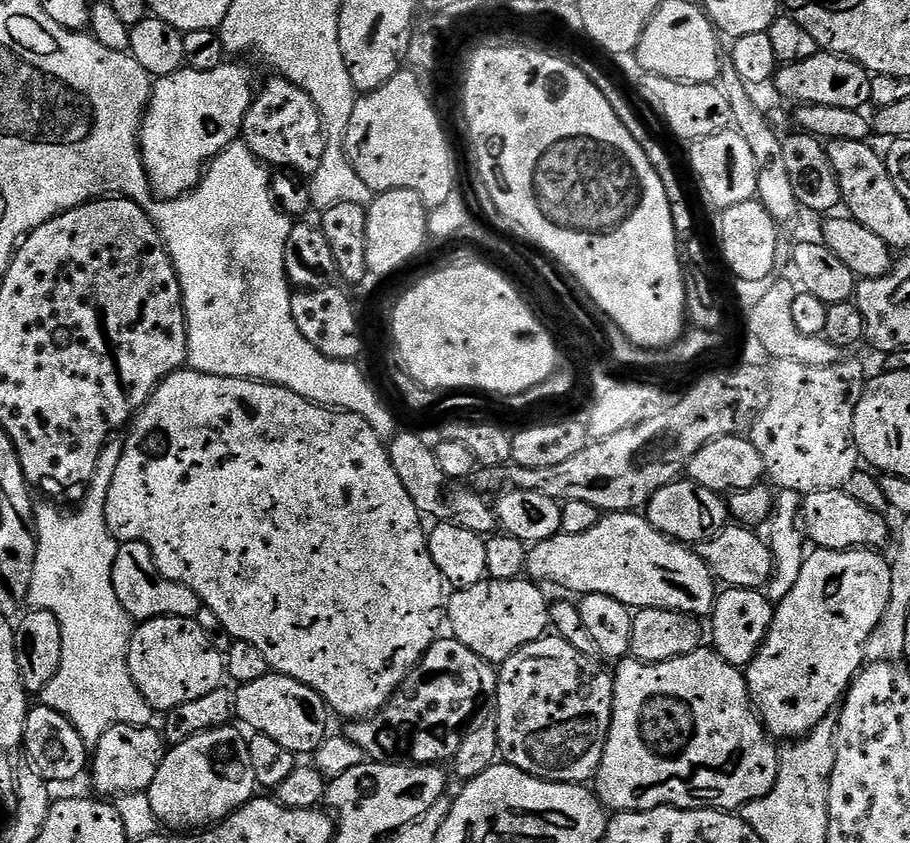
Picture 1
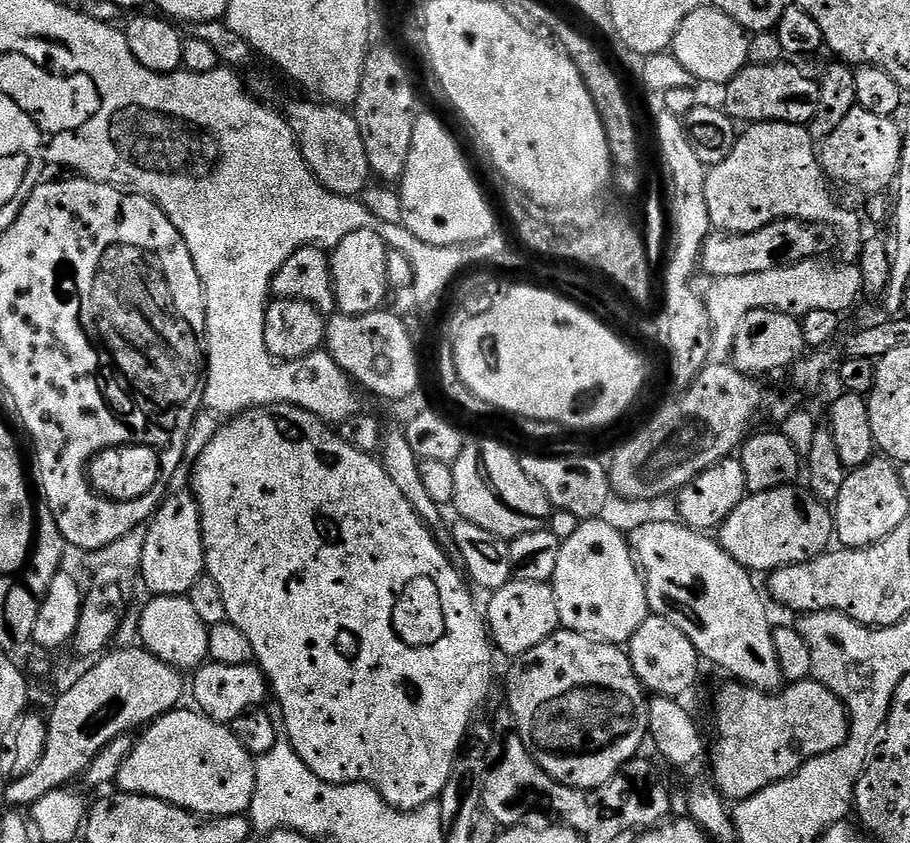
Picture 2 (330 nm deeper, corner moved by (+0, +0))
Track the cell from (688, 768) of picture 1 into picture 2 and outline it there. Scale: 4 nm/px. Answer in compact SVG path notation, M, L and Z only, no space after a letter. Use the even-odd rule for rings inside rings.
M814 679L788 682L774 692L761 692L747 684L728 682L716 696L716 741L710 744L712 776L721 795L732 802L739 802L766 790L766 786L786 780L806 762L822 754L838 750L848 737L850 717L844 703L822 682Z

